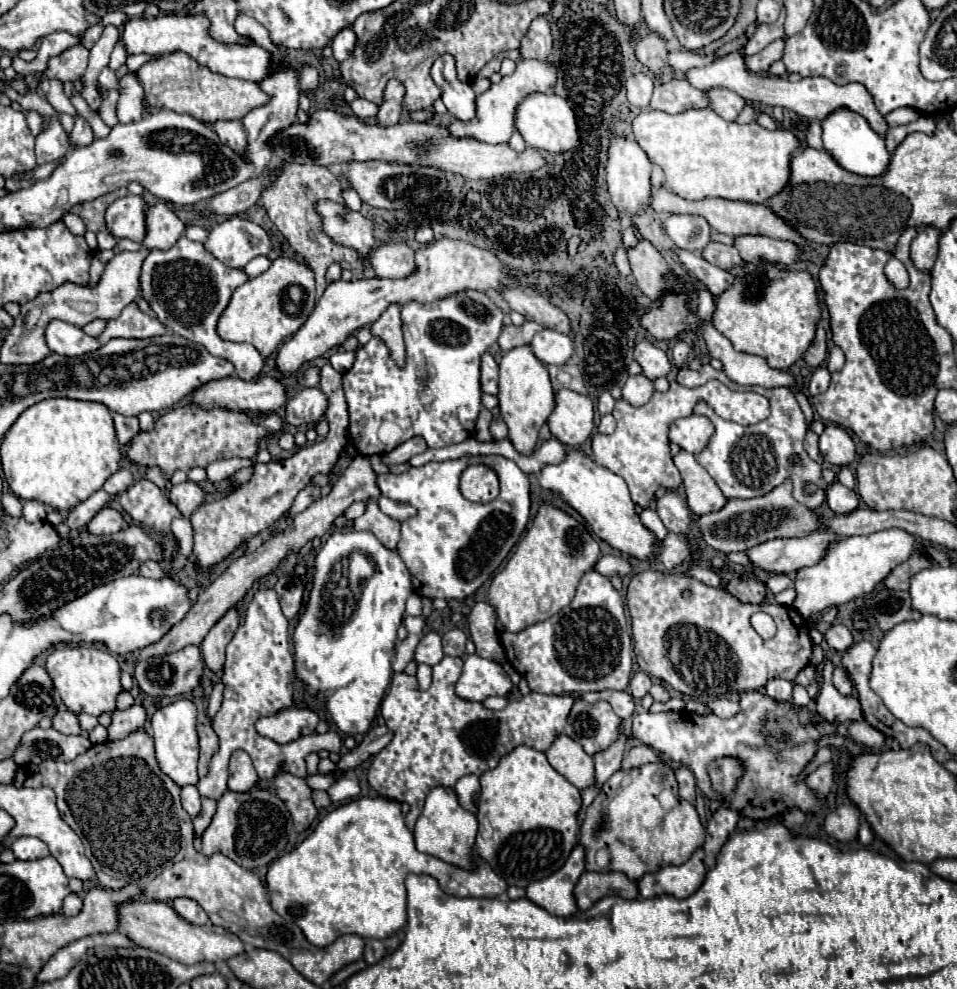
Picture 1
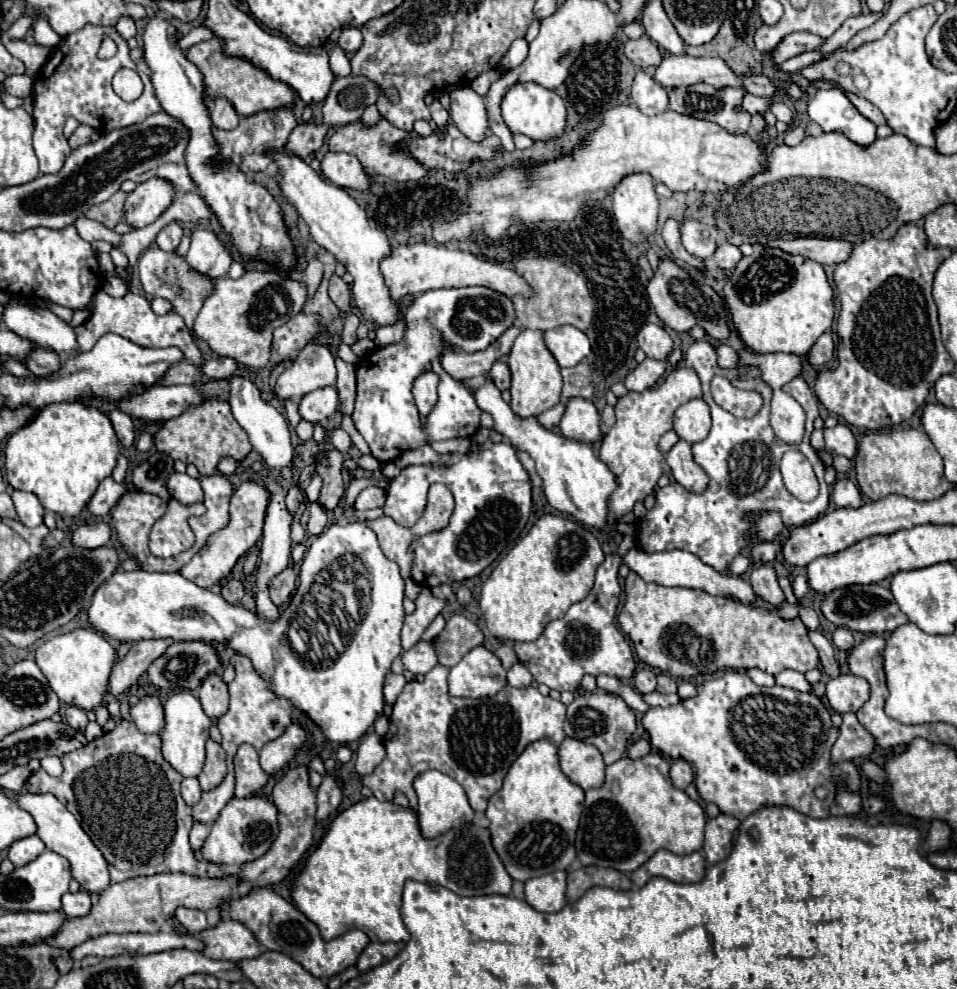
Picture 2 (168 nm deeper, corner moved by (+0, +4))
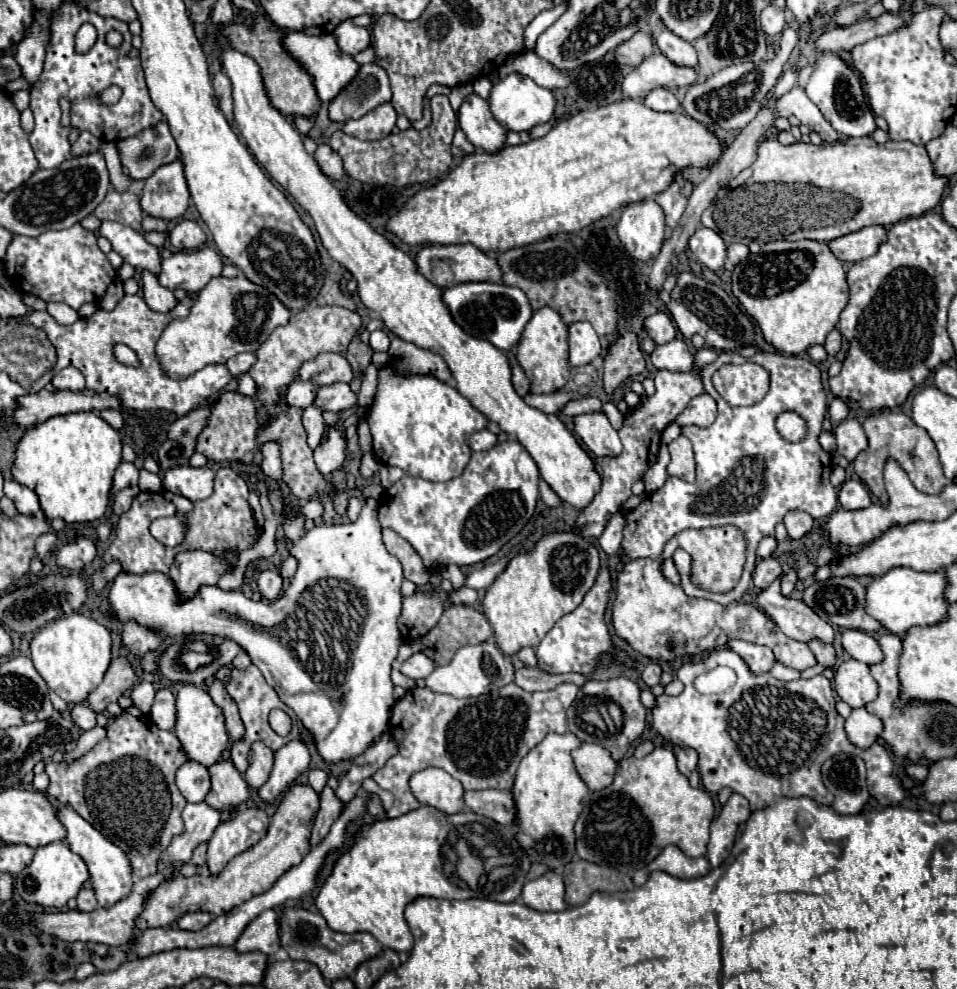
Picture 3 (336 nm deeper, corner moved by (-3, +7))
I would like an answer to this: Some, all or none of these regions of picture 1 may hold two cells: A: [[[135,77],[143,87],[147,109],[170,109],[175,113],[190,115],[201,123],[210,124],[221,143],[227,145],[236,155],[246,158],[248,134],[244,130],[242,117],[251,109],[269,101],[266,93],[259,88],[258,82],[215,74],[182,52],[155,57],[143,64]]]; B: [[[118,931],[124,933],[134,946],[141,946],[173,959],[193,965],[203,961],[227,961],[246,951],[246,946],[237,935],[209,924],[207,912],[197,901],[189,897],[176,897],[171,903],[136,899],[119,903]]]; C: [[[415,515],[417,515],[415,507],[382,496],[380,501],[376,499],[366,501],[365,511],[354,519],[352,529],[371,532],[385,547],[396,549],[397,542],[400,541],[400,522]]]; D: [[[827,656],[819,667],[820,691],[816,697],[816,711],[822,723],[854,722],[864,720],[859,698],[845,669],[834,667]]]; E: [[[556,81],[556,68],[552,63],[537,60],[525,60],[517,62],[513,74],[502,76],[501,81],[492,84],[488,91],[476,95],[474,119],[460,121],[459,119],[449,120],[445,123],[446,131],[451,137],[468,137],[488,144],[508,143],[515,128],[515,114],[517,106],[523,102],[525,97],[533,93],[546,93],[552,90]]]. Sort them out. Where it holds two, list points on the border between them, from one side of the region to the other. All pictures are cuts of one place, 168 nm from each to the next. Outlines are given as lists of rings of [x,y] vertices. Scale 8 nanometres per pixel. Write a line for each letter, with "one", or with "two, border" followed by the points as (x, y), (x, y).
A: two, border (241, 120), (221, 119), (211, 125)
B: two, border (171, 903), (170, 905), (191, 923), (199, 925), (208, 923)
C: two, border (380, 501), (380, 507), (391, 517), (400, 521)
D: two, border (834, 667), (831, 677), (832, 684), (842, 694), (854, 695)
E: one

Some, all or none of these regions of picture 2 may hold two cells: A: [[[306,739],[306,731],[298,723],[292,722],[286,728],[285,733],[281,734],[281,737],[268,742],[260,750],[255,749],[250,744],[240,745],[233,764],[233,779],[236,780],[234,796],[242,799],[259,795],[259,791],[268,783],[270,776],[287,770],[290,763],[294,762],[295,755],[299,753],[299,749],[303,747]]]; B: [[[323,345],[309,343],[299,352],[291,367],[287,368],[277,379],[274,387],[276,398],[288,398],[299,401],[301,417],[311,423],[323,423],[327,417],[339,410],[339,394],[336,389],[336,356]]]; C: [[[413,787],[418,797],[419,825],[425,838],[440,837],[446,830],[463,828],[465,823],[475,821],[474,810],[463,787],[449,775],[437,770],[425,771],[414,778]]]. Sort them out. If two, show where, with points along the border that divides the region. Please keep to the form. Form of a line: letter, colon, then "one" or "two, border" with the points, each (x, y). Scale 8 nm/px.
A: two, border (258, 750), (260, 766), (270, 775)
B: two, border (335, 386), (322, 386), (307, 392), (298, 400)
C: one

